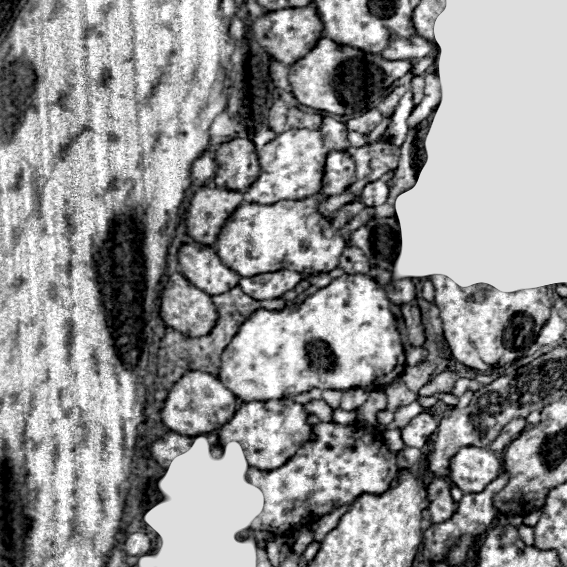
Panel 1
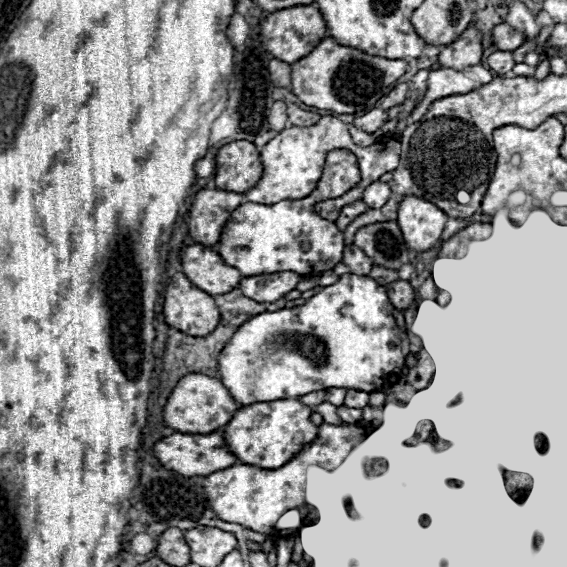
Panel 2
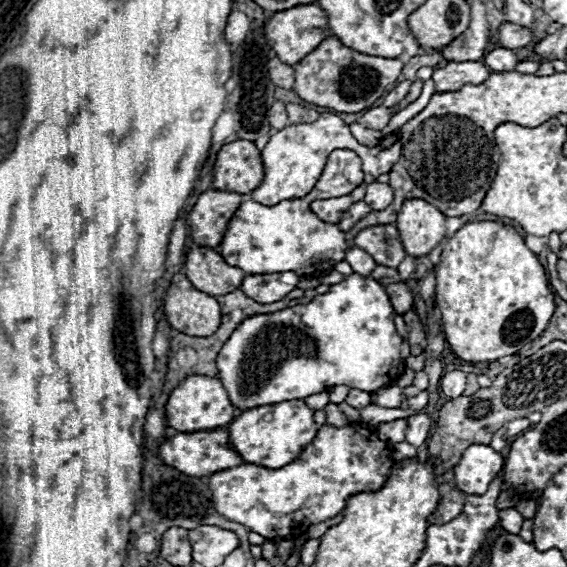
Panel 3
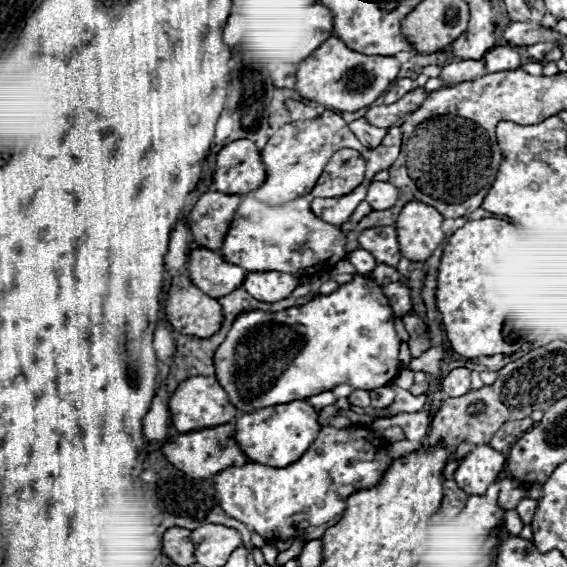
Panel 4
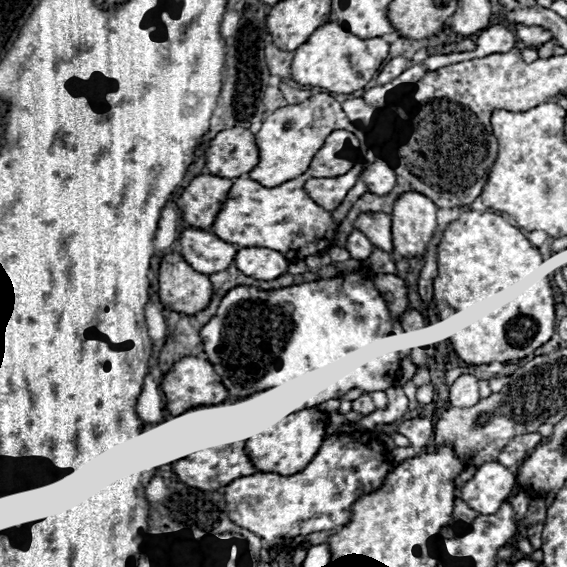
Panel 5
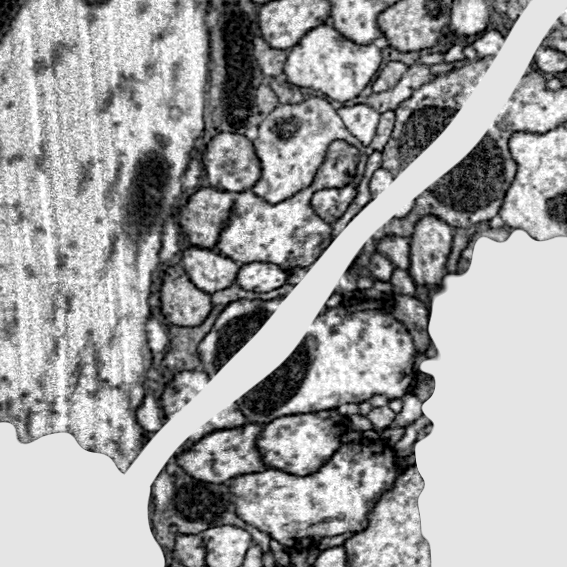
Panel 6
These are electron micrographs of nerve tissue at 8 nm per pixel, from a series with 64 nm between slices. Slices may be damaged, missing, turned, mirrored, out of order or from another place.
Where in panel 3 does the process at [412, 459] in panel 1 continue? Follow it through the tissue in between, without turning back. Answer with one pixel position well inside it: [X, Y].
[403, 451]

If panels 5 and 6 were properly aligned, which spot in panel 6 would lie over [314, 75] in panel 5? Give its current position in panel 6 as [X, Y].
[307, 78]

